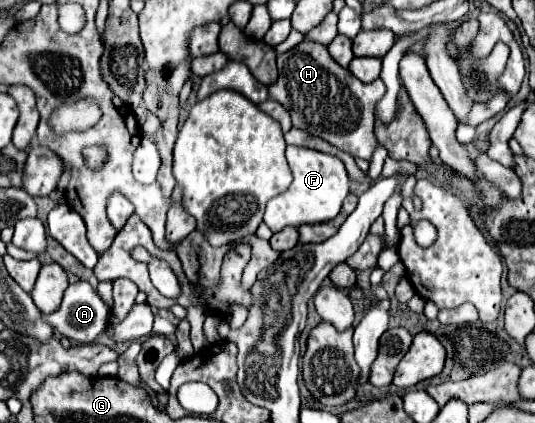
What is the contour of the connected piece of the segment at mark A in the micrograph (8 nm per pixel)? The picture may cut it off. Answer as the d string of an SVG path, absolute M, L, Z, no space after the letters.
M77 281L67 287L61 307L55 313L43 315L43 317L51 323L51 327L55 329L57 335L69 337L71 341L77 341L77 343L93 343L97 339L97 335L103 333L107 327L109 307L103 303L103 299L97 295L97 291L87 281Z

